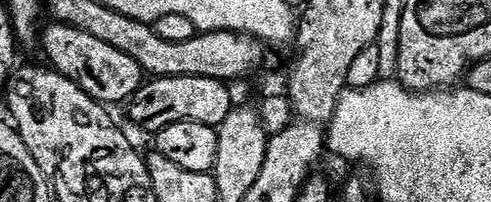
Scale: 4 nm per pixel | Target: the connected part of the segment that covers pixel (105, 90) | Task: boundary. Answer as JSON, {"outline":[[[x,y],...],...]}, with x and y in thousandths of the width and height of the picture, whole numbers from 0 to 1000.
{"outline":[[[100,104],[96,124],[77,188],[79,223],[90,223],[90,267],[98,282],[96,322],[159,416],[159,436],[175,450],[191,500],[206,515],[253,515],[273,450],[293,421],[293,342],[273,297],[265,297],[257,257],[240,257],[240,238],[224,238],[224,218],[183,178],[183,158],[159,158],[159,139],[143,139],[124,109]]]}

